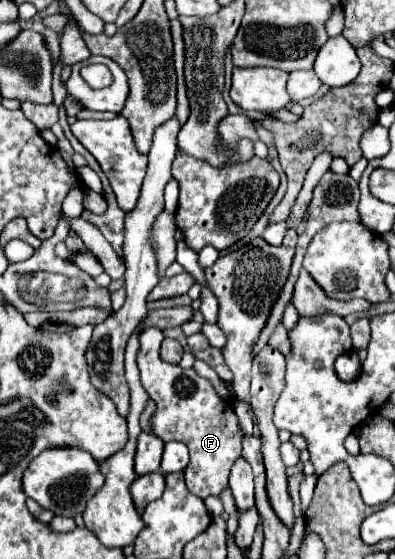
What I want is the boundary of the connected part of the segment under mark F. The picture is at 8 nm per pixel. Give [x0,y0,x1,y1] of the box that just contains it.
[138,327,242,499]

